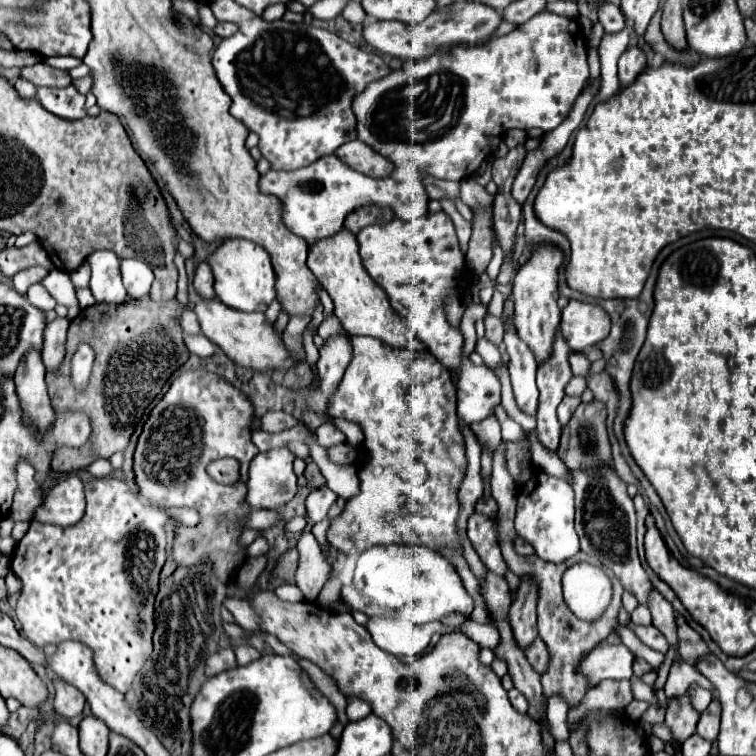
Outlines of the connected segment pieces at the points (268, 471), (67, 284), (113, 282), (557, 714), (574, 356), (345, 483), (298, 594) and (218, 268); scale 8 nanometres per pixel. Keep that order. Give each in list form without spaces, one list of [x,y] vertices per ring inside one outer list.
[[[282,447],[258,453],[250,463],[248,503],[256,509],[280,509],[296,495],[296,455]]]
[[[52,269],[42,283],[52,293],[52,297],[68,309],[68,319],[74,319],[80,313],[80,305],[78,305],[78,299],[74,295],[74,287],[72,287],[68,273]]]
[[[96,251],[88,257],[92,267],[90,289],[98,303],[124,303],[126,289],[120,279],[120,259],[114,251]]]
[[[552,695],[548,699],[548,721],[552,727],[552,735],[556,741],[568,739],[568,727],[566,727],[566,713],[568,713],[568,703],[562,695]]]
[[[570,351],[570,355],[568,355],[568,361],[570,361],[570,367],[572,367],[572,373],[574,375],[580,375],[580,377],[584,377],[584,379],[590,379],[592,377],[592,373],[590,373],[590,361],[588,361],[588,357],[584,355],[584,353],[574,353],[574,351]]]
[[[316,441],[310,443],[312,461],[322,469],[326,477],[326,485],[342,499],[350,499],[358,495],[358,471],[354,465],[334,465],[326,457],[326,449],[320,447]]]
[[[284,583],[284,585],[276,587],[276,595],[278,595],[278,597],[282,597],[284,601],[292,601],[292,603],[296,603],[296,601],[302,601],[302,599],[304,599],[302,591],[300,591],[296,585],[290,585],[290,583]]]
[[[234,239],[234,241],[222,241],[208,257],[208,265],[214,273],[214,291],[216,297],[238,311],[266,311],[270,301],[276,297],[276,275],[270,263],[270,255],[266,249],[262,249],[256,243],[250,243],[246,239]]]

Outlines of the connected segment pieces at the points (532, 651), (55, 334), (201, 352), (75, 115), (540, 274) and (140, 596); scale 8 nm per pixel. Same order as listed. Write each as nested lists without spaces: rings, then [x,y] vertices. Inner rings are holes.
[[[540,637],[532,645],[528,645],[524,653],[526,653],[526,657],[528,657],[534,671],[538,671],[538,673],[546,671],[546,667],[548,667],[548,649],[546,649],[546,645]]]
[[[56,317],[54,321],[48,321],[48,327],[44,331],[44,351],[42,361],[46,365],[46,371],[56,371],[66,355],[66,331],[70,321]]]
[[[186,335],[184,341],[186,341],[188,351],[194,353],[194,355],[198,355],[198,357],[210,357],[210,355],[214,355],[216,349],[218,349],[218,347],[216,347],[208,337],[204,337],[204,335],[196,335],[196,337]]]
[[[72,85],[62,89],[38,89],[36,99],[42,103],[44,109],[62,117],[62,119],[82,119],[86,117],[84,101],[86,97],[78,93]]]
[[[540,245],[532,247],[532,253],[524,265],[520,265],[516,277],[514,277],[514,289],[512,289],[512,299],[514,299],[514,323],[520,339],[524,339],[530,349],[536,355],[536,361],[542,363],[550,351],[552,351],[552,341],[556,335],[556,327],[560,325],[560,309],[558,309],[558,271],[564,261],[564,253],[558,245]]]
[[[114,477],[86,481],[86,513],[72,527],[50,527],[38,521],[30,523],[28,533],[12,553],[12,571],[22,581],[22,593],[16,605],[16,617],[22,633],[36,645],[60,645],[74,639],[94,651],[94,663],[100,677],[126,693],[152,653],[154,633],[154,597],[158,593],[158,575],[166,561],[166,513],[144,501]]]

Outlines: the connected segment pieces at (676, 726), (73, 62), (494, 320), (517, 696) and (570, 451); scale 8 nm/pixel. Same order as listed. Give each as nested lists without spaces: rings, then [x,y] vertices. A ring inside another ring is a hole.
[[[688,693],[682,697],[672,697],[668,699],[666,707],[666,725],[672,729],[674,737],[682,743],[686,737],[696,733],[696,723],[698,723],[700,711],[694,709]]]
[[[54,56],[46,57],[44,62],[51,67],[69,71],[72,68],[77,67],[82,63],[82,59],[78,59],[72,56]]]
[[[486,313],[484,325],[486,325],[486,337],[488,337],[488,339],[498,339],[498,341],[502,341],[504,331],[502,331],[502,319],[500,319],[500,317],[494,317],[494,315],[488,315],[488,313]]]
[[[518,689],[508,691],[508,697],[510,697],[510,703],[514,705],[514,709],[516,709],[516,711],[526,713],[526,709],[528,709],[528,701],[526,701],[526,697],[524,697],[522,693],[518,693]]]
[[[598,399],[590,403],[580,403],[580,407],[574,411],[568,425],[562,429],[562,439],[558,447],[558,457],[564,461],[568,469],[588,469],[596,467],[600,461],[612,461],[610,457],[610,441],[606,431],[606,405]]]

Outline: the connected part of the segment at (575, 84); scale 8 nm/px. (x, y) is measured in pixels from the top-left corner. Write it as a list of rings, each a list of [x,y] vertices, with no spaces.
[[[542,11],[538,15],[534,15],[530,21],[526,21],[526,25],[518,25],[514,31],[494,37],[490,41],[486,41],[484,45],[476,45],[476,47],[454,47],[454,49],[442,49],[442,53],[434,53],[434,57],[426,57],[426,61],[406,61],[402,65],[402,69],[392,71],[390,75],[386,75],[386,79],[382,81],[372,81],[358,99],[354,99],[354,115],[356,115],[356,125],[366,125],[366,145],[370,145],[374,151],[378,151],[380,155],[384,155],[386,159],[390,159],[396,167],[394,173],[390,175],[390,179],[396,181],[396,185],[386,185],[386,179],[370,179],[366,175],[360,175],[358,171],[352,171],[350,167],[346,167],[340,159],[336,159],[334,155],[330,157],[322,157],[318,159],[314,165],[296,169],[296,171],[268,171],[266,175],[260,177],[260,189],[264,189],[264,193],[268,195],[276,195],[282,201],[282,209],[284,209],[284,225],[298,237],[302,237],[308,245],[314,245],[320,239],[332,237],[336,231],[342,229],[342,223],[346,219],[348,213],[352,213],[358,207],[366,207],[366,205],[382,205],[382,207],[390,207],[394,211],[394,215],[402,221],[414,221],[418,217],[428,215],[428,193],[424,187],[424,177],[436,177],[436,179],[446,179],[446,181],[462,181],[462,177],[472,177],[480,165],[490,157],[492,153],[492,139],[500,139],[508,129],[542,129],[552,131],[554,127],[560,125],[560,121],[566,119],[570,105],[576,101],[578,93],[582,91],[586,79],[590,77],[588,71],[588,45],[586,45],[586,37],[578,25],[576,19],[566,19],[560,15],[554,15],[550,11]]]

